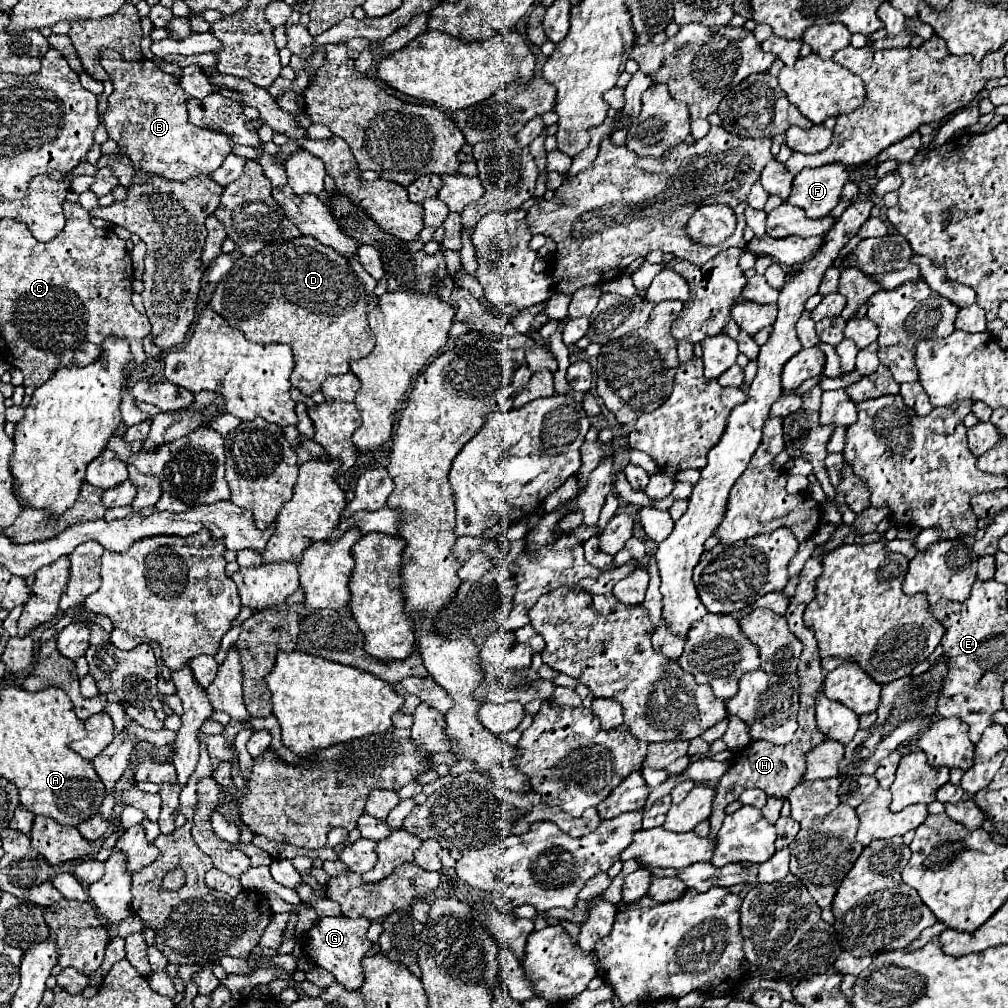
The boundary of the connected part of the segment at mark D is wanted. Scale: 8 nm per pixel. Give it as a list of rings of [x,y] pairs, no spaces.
[[[313,237],[269,243],[257,255],[237,259],[233,269],[217,285],[209,305],[231,327],[243,331],[249,341],[287,343],[295,357],[291,385],[303,395],[319,391],[325,377],[347,373],[351,359],[363,359],[375,347],[375,337],[367,323],[367,293],[361,279],[355,275],[345,257],[337,255],[335,249],[321,245]]]

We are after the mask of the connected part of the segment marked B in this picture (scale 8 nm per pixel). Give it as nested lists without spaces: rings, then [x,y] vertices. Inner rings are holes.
[[[105,49],[99,55],[115,91],[109,95],[109,109],[103,115],[109,138],[117,141],[119,153],[127,155],[137,171],[159,175],[171,181],[187,181],[201,173],[213,173],[231,153],[233,141],[223,133],[195,127],[187,119],[187,95],[181,83],[149,59],[125,61],[119,53]]]

